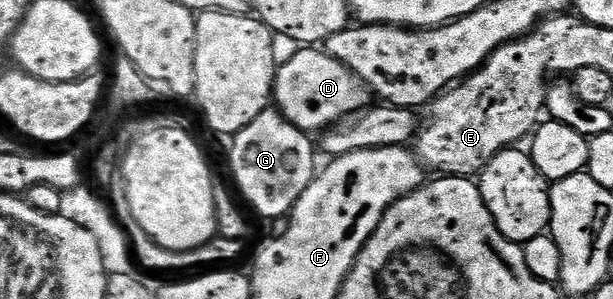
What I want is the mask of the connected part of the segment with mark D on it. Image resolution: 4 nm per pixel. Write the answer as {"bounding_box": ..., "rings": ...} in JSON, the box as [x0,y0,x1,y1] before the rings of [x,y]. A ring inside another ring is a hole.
{"bounding_box":[272,46,368,134],"rings":[[[318,46],[299,47],[296,58],[284,62],[274,74],[272,100],[277,111],[281,112],[284,118],[288,118],[288,122],[292,122],[299,130],[307,134],[321,133],[340,118],[367,107],[366,96],[368,97],[368,89],[362,79],[352,70],[348,70],[348,66],[344,66],[344,62],[336,62],[336,58],[332,58]]]}

